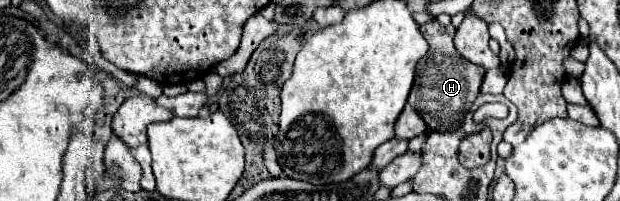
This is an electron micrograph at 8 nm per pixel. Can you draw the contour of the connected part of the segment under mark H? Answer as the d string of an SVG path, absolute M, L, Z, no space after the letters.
M430 20L420 26L420 32L426 38L430 48L428 48L428 54L416 64L416 80L408 96L408 104L412 104L420 112L428 128L436 132L456 130L456 126L460 124L460 118L468 112L468 108L480 94L480 84L486 70L482 66L468 62L456 52L452 42L456 28L452 24L440 26L438 20Z

